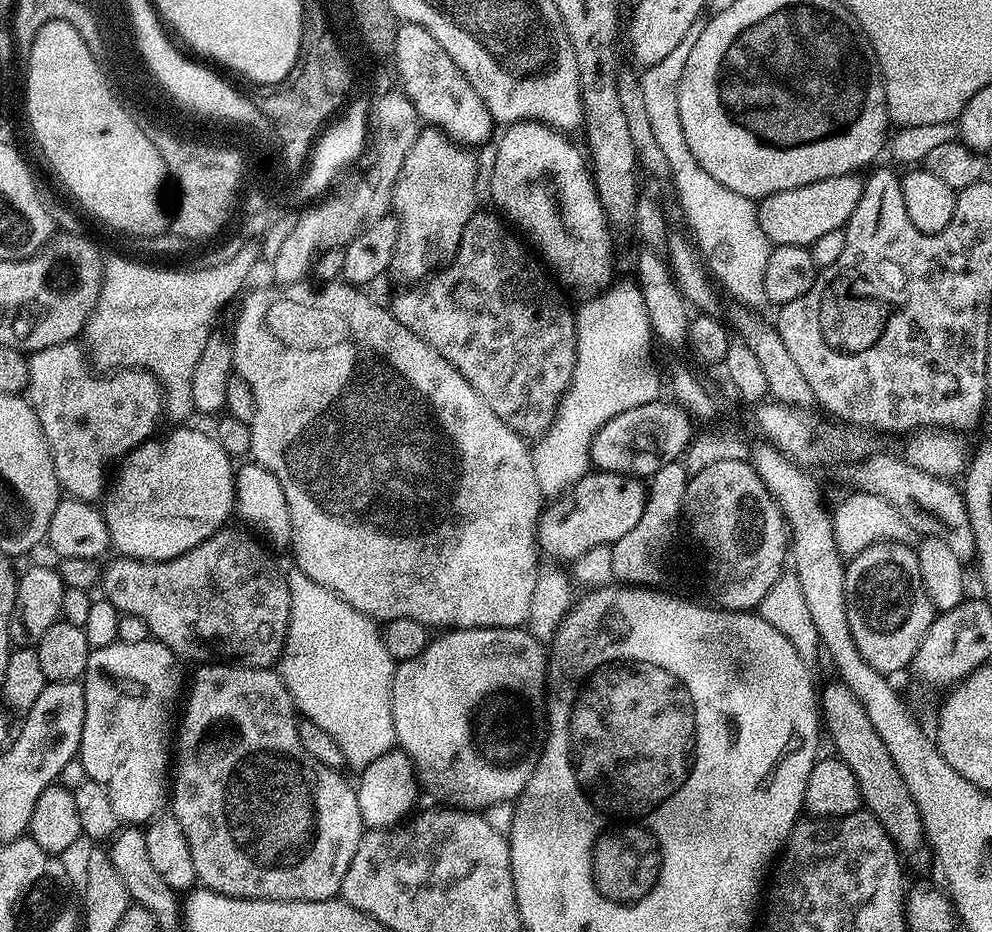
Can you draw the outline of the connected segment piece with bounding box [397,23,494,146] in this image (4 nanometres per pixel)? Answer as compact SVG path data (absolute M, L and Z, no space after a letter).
M401 23L397 30L397 42L402 92L408 97L414 110L418 110L421 121L433 128L441 128L450 139L458 144L481 146L489 143L493 139L494 121L490 110L486 110L486 102L482 102L482 98L478 98L478 90L474 90L474 86L470 86L466 74L462 74L462 70L458 70L454 58L450 58L450 54L446 54L446 50L442 50L442 46L438 46L438 42L434 42L434 34L430 34L430 30L422 30L422 26L417 24Z

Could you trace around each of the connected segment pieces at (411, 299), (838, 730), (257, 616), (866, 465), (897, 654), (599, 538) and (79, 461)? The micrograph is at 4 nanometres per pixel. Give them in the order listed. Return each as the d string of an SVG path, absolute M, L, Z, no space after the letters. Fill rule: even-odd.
M484 210L475 212L464 228L462 242L458 246L456 257L447 261L439 270L433 271L432 275L423 282L397 291L400 293L393 298L392 304L390 303L390 311L395 320L402 322L402 326L406 326L406 330L418 334L418 338L422 338L422 342L426 342L431 348L438 350L438 354L442 354L442 358L446 358L446 362L450 362L450 366L454 366L454 370L458 370L458 374L462 374L462 378L466 378L466 382L470 382L470 386L474 386L474 390L478 390L478 394L484 399L486 406L490 406L490 410L494 410L494 414L498 414L498 418L502 418L502 422L506 422L506 426L510 426L510 430L514 430L525 438L539 438L546 434L546 430L554 422L560 400L566 394L572 381L576 361L576 313L573 305L570 306L564 301L565 293L562 291L561 285L549 275L545 265L530 251L529 245L499 215L496 216L491 216Z
M841 682L821 687L818 692L818 707L826 725L826 736L832 739L835 755L854 774L860 787L860 798L863 807L872 813L872 817L882 825L886 834L896 846L896 851L912 860L920 860L926 848L924 823L918 810L918 802L914 802L914 794L902 782L902 774L898 774L898 766L894 766L894 758L890 758L890 750L886 750L882 738L878 738L878 730L862 710L862 702Z
M225 526L206 538L206 542L194 546L194 550L186 550L186 554L169 560L135 560L117 555L116 560L108 565L105 563L102 568L104 596L117 608L117 613L142 618L151 639L161 640L185 661L231 662L246 668L272 668L284 652L290 622L288 577L283 571L280 573L275 562L264 553L265 545L244 532L235 532L232 526Z
M876 452L865 460L846 465L840 476L846 483L853 484L851 487L855 491L869 492L890 502L913 533L920 532L921 537L933 536L946 542L946 546L950 546L962 561L968 562L975 557L974 530L970 530L964 493L957 485L956 488L952 485L955 483L951 479L926 474L926 470L910 466L910 462L899 455L887 456L884 452Z
M884 540L881 544L866 546L847 561L844 569L844 585L846 586L846 618L850 622L850 634L854 634L854 642L858 650L862 650L862 658L874 666L874 670L885 674L900 672L909 667L934 619L934 609L926 594L926 586L922 586L922 570L918 567L916 549L911 543L899 540Z
M592 470L570 489L567 500L568 509L565 512L556 512L552 505L555 503L545 503L536 527L539 551L543 555L545 552L552 562L575 562L582 554L586 554L586 550L599 544L610 546L618 542L622 534L630 534L646 510L648 490L641 477Z
M69 342L46 346L46 350L38 350L27 357L26 399L32 405L34 414L38 414L42 434L46 434L46 442L54 458L54 470L60 479L61 489L77 500L96 502L106 491L113 465L133 452L138 445L153 439L157 431L156 423L159 422L160 416L162 420L162 413L165 411L164 397L158 391L158 381L152 373L142 368L122 368L111 374L101 374L94 370L85 349L81 345L80 349L78 345L79 343Z

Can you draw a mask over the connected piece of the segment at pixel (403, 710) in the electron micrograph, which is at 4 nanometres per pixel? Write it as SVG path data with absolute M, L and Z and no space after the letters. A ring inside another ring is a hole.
M523 627L518 628L454 628L444 630L439 633L437 638L429 639L426 650L422 650L422 654L418 654L416 658L409 660L401 660L396 664L396 672L392 676L392 717L394 718L394 734L396 735L396 744L399 751L405 752L412 759L412 766L416 769L419 783L428 792L433 792L437 796L437 801L443 802L448 806L455 806L465 810L486 810L494 802L506 802L507 800L515 801L522 793L524 788L530 782L530 778L536 769L536 763L540 761L540 753L544 747L544 737L546 735L546 685L548 682L548 661L545 645L539 644Z

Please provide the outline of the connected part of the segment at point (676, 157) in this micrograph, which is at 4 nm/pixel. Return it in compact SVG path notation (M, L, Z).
M700 22L690 26L690 30L686 30L686 38L678 42L678 47L671 54L666 54L662 62L647 65L644 72L639 73L640 85L654 138L658 147L666 153L666 162L670 162L671 187L676 187L680 195L680 208L688 219L687 227L711 275L722 288L724 283L725 293L728 291L730 295L737 296L736 300L741 305L756 310L760 308L759 304L765 303L766 262L770 262L774 247L758 222L757 201L730 190L730 186L722 186L722 182L710 178L710 174L698 166L698 158L694 158L694 154L690 154L690 146L686 146L686 134L682 134L682 114L678 114L678 86L682 70L686 70L686 58L690 58L690 50L694 50L694 42L698 42L698 34L702 34L703 29L704 24Z

